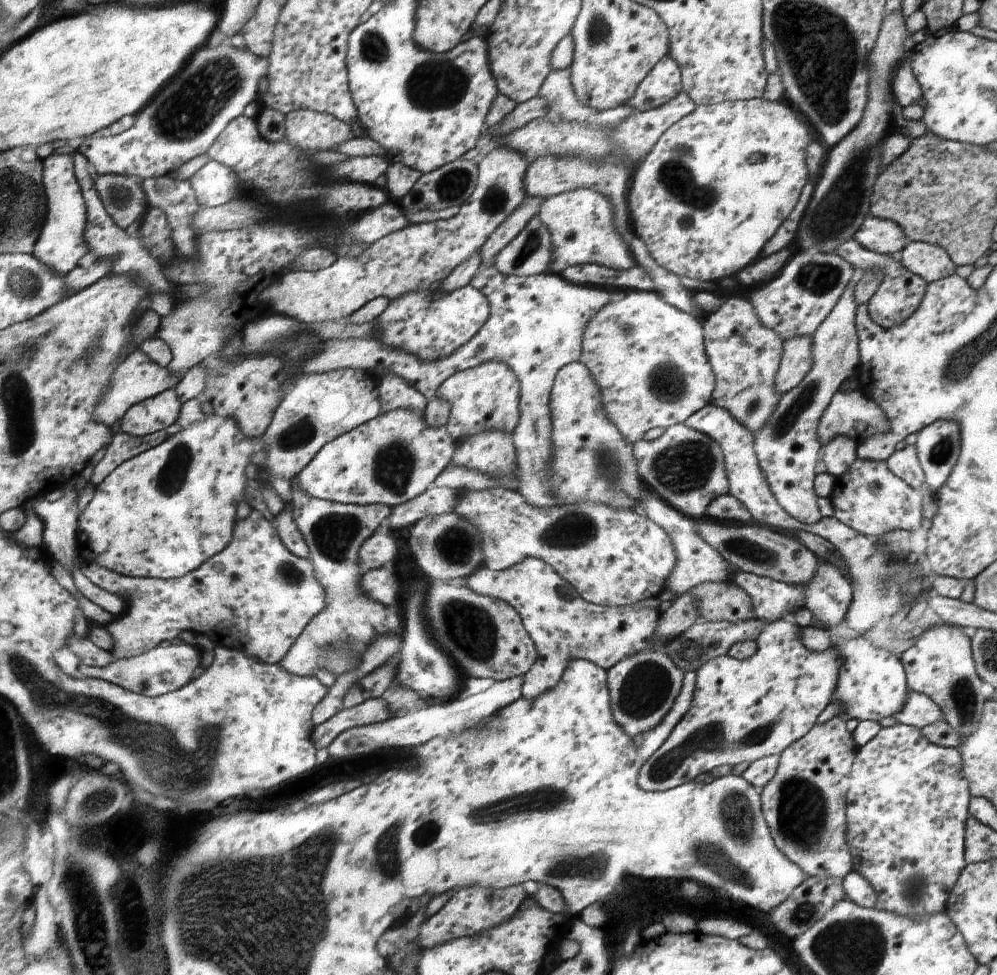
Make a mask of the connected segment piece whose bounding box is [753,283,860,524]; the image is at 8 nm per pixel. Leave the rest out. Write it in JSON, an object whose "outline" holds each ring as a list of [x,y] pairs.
{"outline":[[[847,284],[830,314],[811,336],[813,363],[809,373],[778,399],[764,426],[753,432],[754,452],[774,500],[792,518],[804,524],[815,524],[823,517],[817,503],[819,496],[813,487],[816,476],[814,468],[818,464],[818,452],[822,448],[817,433],[820,417],[841,384],[852,376],[859,363],[855,288],[856,286]]]}

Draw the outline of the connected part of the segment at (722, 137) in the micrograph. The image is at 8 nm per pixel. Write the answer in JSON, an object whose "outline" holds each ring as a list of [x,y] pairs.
{"outline":[[[764,97],[748,100],[722,101],[709,105],[697,105],[692,113],[675,122],[652,145],[650,152],[646,154],[632,170],[627,203],[631,219],[631,229],[646,245],[650,256],[667,271],[677,274],[679,277],[688,277],[699,281],[714,282],[726,276],[734,277],[750,263],[760,258],[762,248],[774,236],[774,232],[780,228],[780,224],[788,218],[788,214],[794,210],[796,200],[806,184],[808,178],[806,164],[806,147],[814,141],[810,136],[808,122],[798,118],[798,112],[793,109],[787,100],[772,102]]]}

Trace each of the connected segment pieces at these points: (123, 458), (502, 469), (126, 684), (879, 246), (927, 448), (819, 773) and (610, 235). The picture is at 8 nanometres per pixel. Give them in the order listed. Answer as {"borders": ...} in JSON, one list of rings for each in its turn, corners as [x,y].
{"borders":[[[[114,422],[110,429],[114,433],[113,440],[110,442],[104,458],[96,464],[94,472],[90,476],[90,482],[94,487],[101,485],[124,462],[130,461],[150,448],[159,446],[168,439],[166,431],[157,431],[142,438],[119,433],[119,422]]],[[[492,429],[456,443],[456,452],[450,465],[509,475],[520,462],[511,436]]],[[[185,643],[158,645],[134,658],[115,659],[106,668],[86,668],[86,666],[82,666],[84,664],[80,664],[76,674],[80,675],[80,670],[82,670],[84,676],[86,674],[86,677],[90,679],[101,679],[146,697],[158,697],[189,684],[199,672],[201,655],[202,652],[196,647]]],[[[870,214],[862,221],[862,226],[853,237],[864,248],[881,255],[896,254],[911,241],[899,224]]],[[[937,420],[925,426],[911,439],[924,471],[930,494],[938,490],[954,468],[961,452],[961,432],[954,421]]],[[[833,717],[823,724],[814,725],[806,735],[793,742],[779,754],[779,763],[761,794],[761,809],[764,820],[769,826],[772,840],[776,848],[802,868],[807,877],[844,879],[854,866],[848,844],[846,844],[846,793],[849,789],[849,772],[857,751],[857,744],[853,741],[852,733],[846,728],[848,718]]],[[[574,189],[565,193],[558,193],[545,198],[537,217],[547,226],[551,236],[551,265],[550,273],[561,274],[568,266],[578,266],[581,264],[599,264],[600,266],[610,267],[616,270],[628,270],[634,266],[632,256],[628,254],[631,250],[626,248],[625,239],[617,231],[616,211],[613,204],[594,189]]]]}

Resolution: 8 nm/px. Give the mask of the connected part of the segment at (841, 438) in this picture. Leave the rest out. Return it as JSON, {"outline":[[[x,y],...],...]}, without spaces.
{"outline":[[[836,435],[824,445],[824,464],[832,476],[844,474],[848,467],[858,457],[858,441],[846,435]]]}

